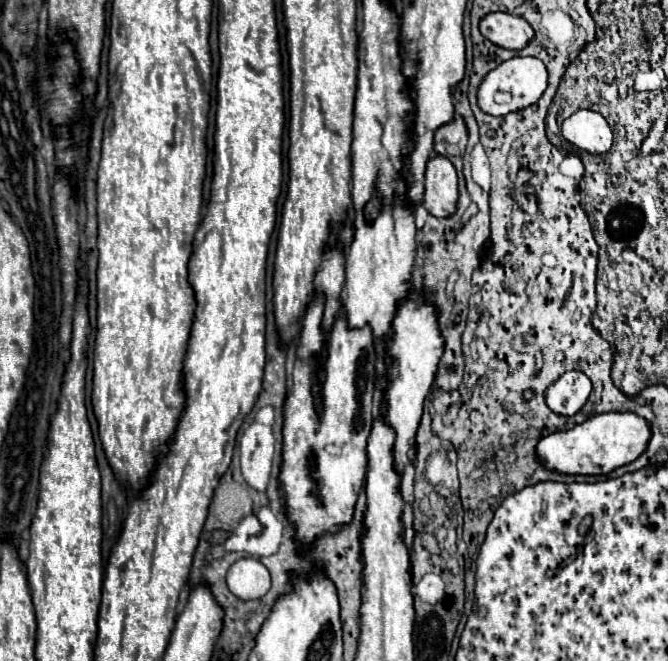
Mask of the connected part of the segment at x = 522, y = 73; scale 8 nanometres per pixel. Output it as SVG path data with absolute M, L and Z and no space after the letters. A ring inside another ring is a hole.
M513 57L505 63L501 63L497 69L493 69L485 81L479 87L479 107L481 111L495 115L495 117L503 117L507 113L513 111L521 111L525 107L531 107L533 103L537 103L537 99L541 99L543 91L547 87L547 67L535 59L535 57Z

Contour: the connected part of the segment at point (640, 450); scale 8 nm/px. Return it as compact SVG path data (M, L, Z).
M601 413L569 431L559 431L543 437L537 445L537 455L547 469L571 475L607 475L641 457L649 445L649 423L635 413Z

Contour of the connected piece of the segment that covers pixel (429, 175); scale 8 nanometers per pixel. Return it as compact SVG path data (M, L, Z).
M435 155L425 173L425 199L423 207L433 217L453 217L459 205L457 171L447 157Z

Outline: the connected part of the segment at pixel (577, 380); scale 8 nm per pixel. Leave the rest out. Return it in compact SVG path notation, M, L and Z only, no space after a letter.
M567 371L547 389L545 401L553 413L573 417L587 403L591 391L591 379L585 373Z

